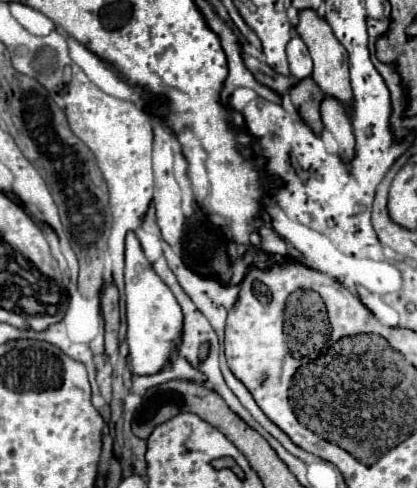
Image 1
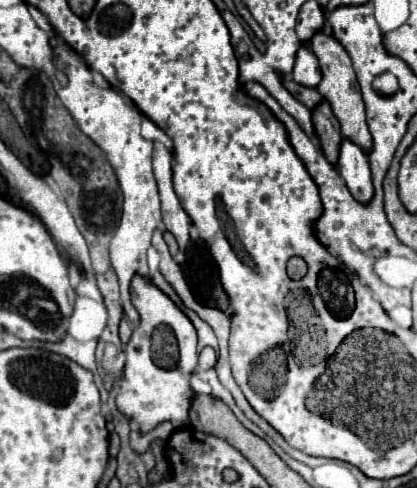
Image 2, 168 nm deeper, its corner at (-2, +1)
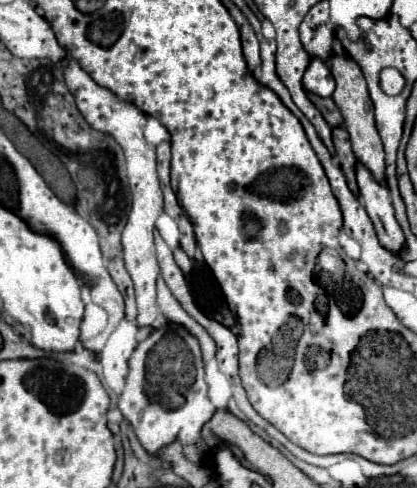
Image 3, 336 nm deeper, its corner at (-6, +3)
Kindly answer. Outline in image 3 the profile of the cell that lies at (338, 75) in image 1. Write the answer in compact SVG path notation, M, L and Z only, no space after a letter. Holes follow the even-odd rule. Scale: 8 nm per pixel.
M331 54L329 58L329 68L331 74L335 78L335 92L333 92L333 102L337 104L337 108L343 114L345 120L345 128L349 132L349 140L353 146L353 152L357 156L357 160L361 160L375 176L375 180L383 180L385 178L385 154L383 154L383 144L381 138L377 134L375 128L375 120L373 120L373 104L367 92L367 82L365 76L361 72L361 68L345 54Z

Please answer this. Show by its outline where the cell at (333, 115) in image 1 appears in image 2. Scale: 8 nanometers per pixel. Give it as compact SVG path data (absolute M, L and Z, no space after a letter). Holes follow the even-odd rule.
M343 140L341 154L339 154L339 174L343 176L349 192L361 204L369 204L375 196L369 158L367 154L349 140Z

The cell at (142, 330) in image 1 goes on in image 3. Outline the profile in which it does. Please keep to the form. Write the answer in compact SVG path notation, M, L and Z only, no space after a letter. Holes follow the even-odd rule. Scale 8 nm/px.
M169 322L165 330L153 330L149 338L137 344L129 358L129 374L125 390L119 396L119 410L147 452L157 452L179 438L191 462L203 460L209 448L201 438L201 426L213 416L215 406L207 398L199 342L183 326Z

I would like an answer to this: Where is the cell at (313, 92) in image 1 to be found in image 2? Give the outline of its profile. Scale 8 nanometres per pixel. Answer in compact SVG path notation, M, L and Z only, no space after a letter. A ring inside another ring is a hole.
M321 102L313 110L313 124L315 124L315 132L319 136L319 142L323 146L325 158L333 166L337 166L337 158L339 158L339 148L341 148L343 136L339 132L339 120L335 118L335 114L331 112L331 106L327 102Z

